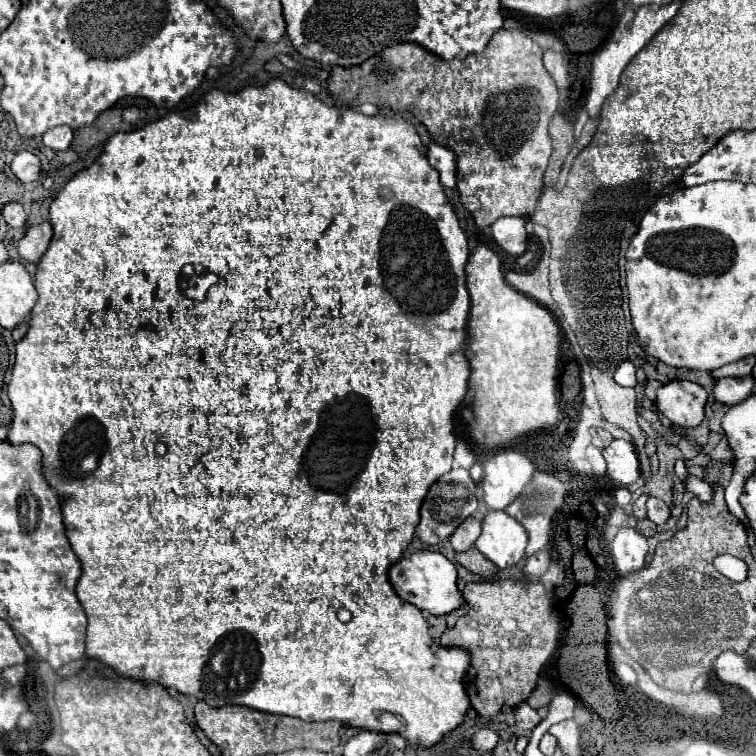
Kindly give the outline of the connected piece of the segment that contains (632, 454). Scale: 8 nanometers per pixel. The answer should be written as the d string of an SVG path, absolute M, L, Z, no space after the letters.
M612 440L604 450L604 460L608 464L608 476L622 486L628 486L632 482L632 473L641 476L640 463L636 454L633 441Z

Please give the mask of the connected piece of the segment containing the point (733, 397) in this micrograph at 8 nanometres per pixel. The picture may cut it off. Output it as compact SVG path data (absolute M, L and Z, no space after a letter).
M728 376L728 378L720 378L714 384L714 398L716 402L722 402L726 406L734 406L740 404L744 398L748 398L752 394L754 388L754 378L748 376Z

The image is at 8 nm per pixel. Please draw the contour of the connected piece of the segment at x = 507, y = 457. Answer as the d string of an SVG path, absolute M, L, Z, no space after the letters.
M512 448L498 450L494 456L482 464L484 476L480 480L484 502L490 510L504 510L520 490L532 482L536 466L522 454Z

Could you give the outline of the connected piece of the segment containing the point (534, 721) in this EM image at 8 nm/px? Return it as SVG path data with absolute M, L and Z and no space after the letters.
M520 702L518 706L514 706L514 718L516 718L516 726L524 732L534 730L540 724L538 712L532 706L528 706L526 702Z

